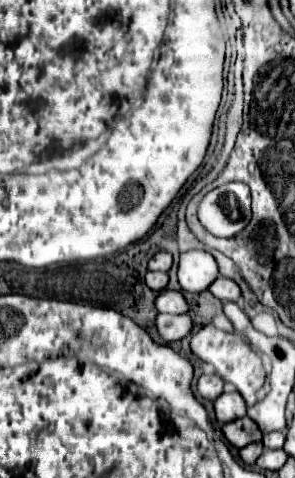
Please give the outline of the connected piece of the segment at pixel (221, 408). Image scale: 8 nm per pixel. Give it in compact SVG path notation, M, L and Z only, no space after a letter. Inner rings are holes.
M225 392L215 400L215 414L219 424L227 424L245 416L245 400L239 392Z

